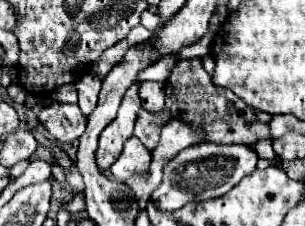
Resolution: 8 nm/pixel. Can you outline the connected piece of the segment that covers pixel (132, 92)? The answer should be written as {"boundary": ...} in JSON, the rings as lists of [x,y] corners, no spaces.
{"boundary":[[[135,81],[127,89],[117,117],[99,135],[99,147],[97,147],[97,165],[99,165],[99,169],[109,169],[113,165],[113,161],[119,157],[119,153],[123,149],[123,141],[127,141],[127,137],[133,135],[135,115],[141,109],[139,85],[141,83]]]}

